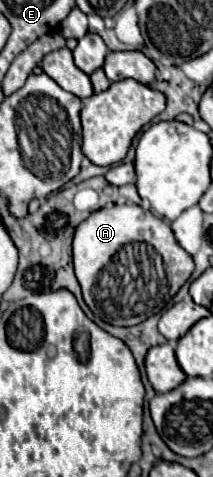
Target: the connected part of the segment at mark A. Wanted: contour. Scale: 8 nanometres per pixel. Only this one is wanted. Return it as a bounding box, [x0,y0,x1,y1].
[72,203,194,327]

